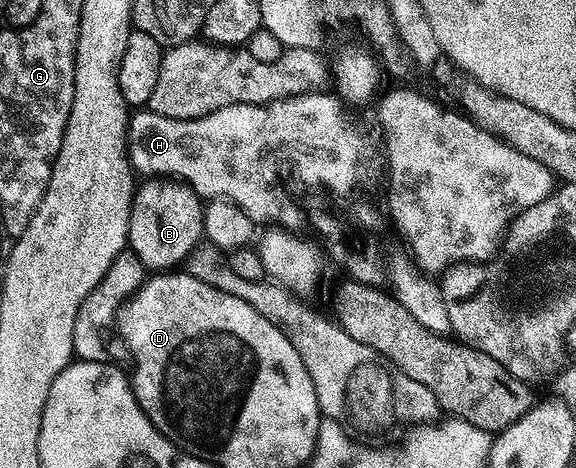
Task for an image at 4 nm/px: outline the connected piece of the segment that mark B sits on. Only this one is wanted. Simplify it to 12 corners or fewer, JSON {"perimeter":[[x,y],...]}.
{"perimeter":[[174,177],[135,188],[127,242],[144,268],[182,264],[205,203]]}

